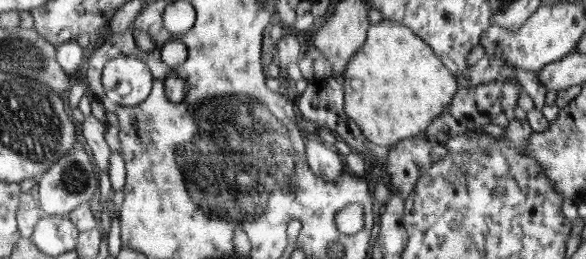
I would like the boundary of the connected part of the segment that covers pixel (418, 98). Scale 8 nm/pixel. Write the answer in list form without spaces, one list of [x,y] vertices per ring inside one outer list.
[[[382,19],[371,25],[368,39],[359,52],[350,60],[343,78],[346,113],[359,125],[366,138],[375,145],[392,148],[402,141],[423,136],[429,125],[442,114],[454,100],[460,88],[453,71],[439,58],[415,31],[394,20]]]

